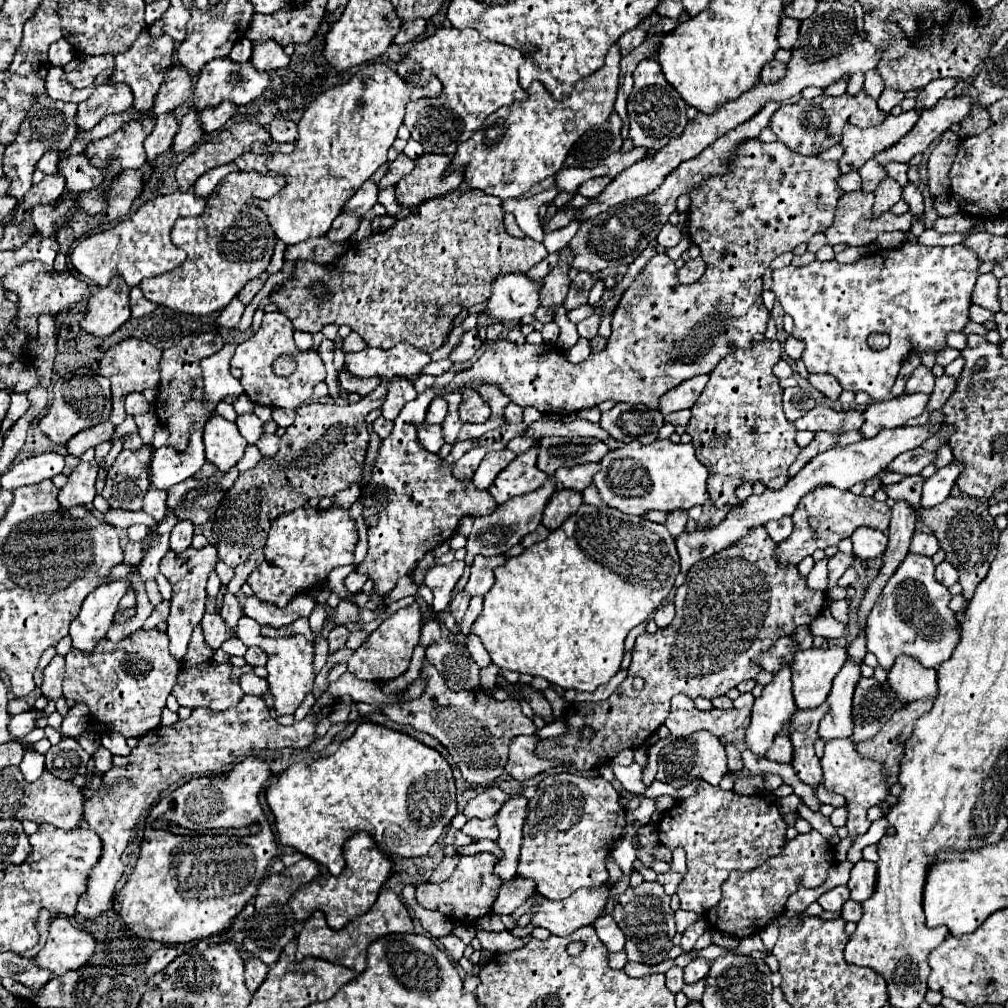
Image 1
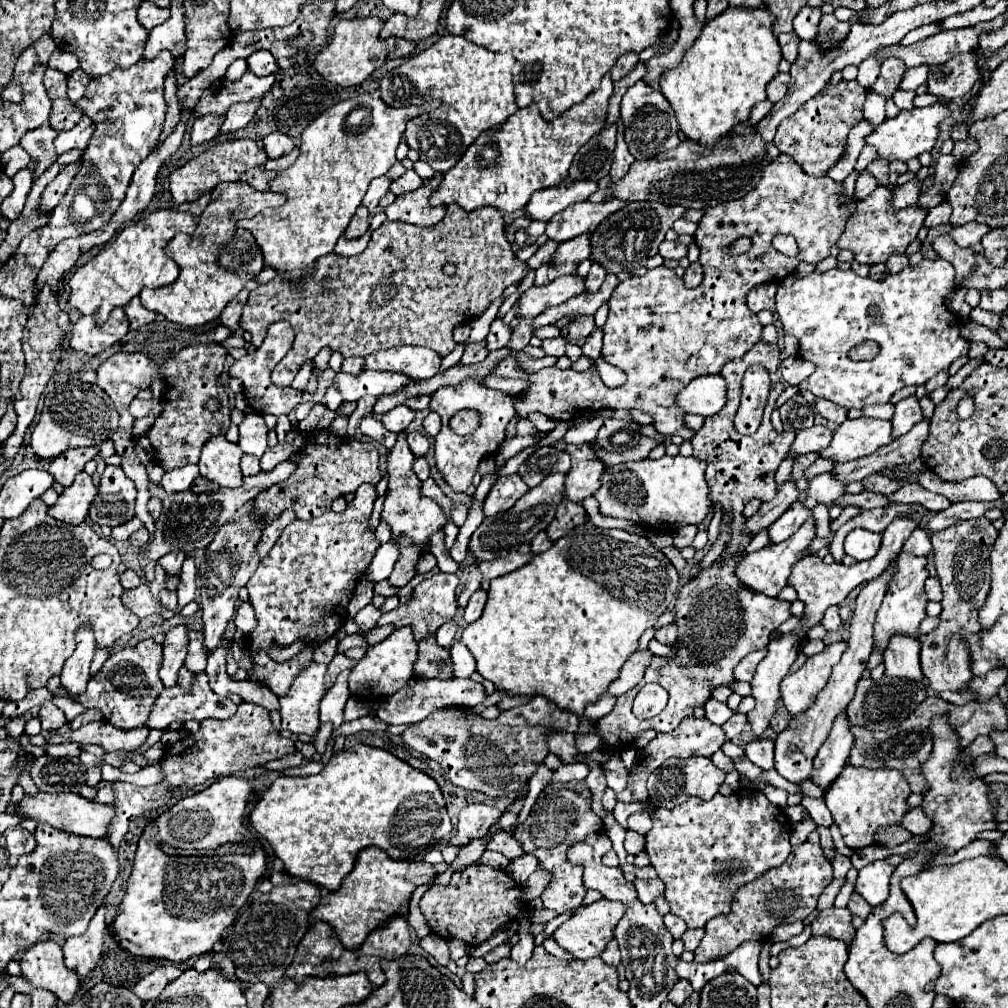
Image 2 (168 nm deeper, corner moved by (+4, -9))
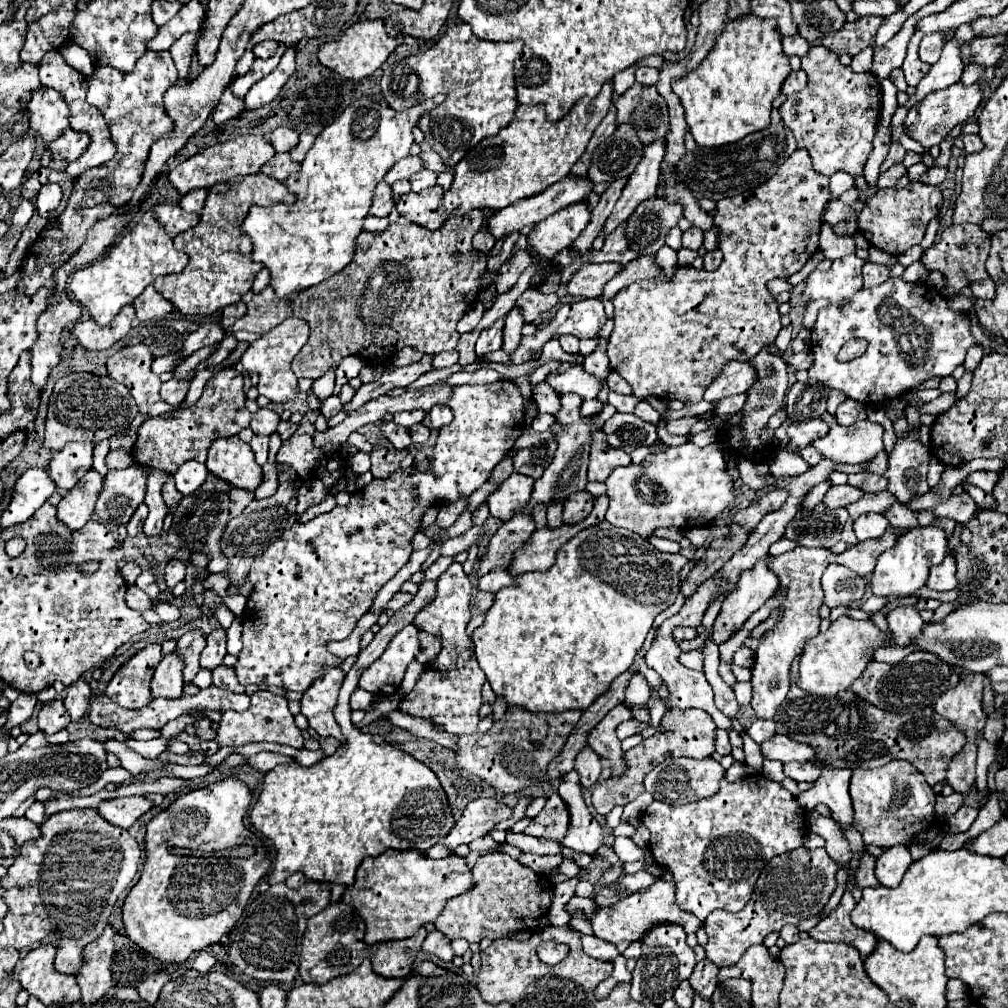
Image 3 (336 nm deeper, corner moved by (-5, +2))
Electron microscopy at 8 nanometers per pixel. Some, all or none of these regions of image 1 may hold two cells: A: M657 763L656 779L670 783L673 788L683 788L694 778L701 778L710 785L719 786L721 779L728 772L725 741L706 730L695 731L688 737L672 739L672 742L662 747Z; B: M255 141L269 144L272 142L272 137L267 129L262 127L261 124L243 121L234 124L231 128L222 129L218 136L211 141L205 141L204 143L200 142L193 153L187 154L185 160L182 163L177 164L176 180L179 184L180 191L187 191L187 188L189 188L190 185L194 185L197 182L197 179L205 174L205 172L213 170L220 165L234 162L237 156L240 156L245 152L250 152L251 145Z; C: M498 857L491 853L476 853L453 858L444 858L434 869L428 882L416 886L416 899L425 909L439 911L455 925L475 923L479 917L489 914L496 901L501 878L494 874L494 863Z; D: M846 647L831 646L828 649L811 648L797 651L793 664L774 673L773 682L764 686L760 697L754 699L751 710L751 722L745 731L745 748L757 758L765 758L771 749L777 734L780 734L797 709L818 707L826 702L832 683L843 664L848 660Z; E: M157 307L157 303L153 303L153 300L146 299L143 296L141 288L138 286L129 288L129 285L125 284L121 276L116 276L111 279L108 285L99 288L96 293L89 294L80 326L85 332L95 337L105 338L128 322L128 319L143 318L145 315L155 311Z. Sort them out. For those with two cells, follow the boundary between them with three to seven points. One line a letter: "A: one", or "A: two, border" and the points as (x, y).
A: one
B: one
C: two, border (460, 855), (454, 869), (446, 879), (438, 883), (428, 882)
D: two, border (790, 666), (791, 693), (797, 708)
E: two, border (130, 288), (129, 310), (132, 317)

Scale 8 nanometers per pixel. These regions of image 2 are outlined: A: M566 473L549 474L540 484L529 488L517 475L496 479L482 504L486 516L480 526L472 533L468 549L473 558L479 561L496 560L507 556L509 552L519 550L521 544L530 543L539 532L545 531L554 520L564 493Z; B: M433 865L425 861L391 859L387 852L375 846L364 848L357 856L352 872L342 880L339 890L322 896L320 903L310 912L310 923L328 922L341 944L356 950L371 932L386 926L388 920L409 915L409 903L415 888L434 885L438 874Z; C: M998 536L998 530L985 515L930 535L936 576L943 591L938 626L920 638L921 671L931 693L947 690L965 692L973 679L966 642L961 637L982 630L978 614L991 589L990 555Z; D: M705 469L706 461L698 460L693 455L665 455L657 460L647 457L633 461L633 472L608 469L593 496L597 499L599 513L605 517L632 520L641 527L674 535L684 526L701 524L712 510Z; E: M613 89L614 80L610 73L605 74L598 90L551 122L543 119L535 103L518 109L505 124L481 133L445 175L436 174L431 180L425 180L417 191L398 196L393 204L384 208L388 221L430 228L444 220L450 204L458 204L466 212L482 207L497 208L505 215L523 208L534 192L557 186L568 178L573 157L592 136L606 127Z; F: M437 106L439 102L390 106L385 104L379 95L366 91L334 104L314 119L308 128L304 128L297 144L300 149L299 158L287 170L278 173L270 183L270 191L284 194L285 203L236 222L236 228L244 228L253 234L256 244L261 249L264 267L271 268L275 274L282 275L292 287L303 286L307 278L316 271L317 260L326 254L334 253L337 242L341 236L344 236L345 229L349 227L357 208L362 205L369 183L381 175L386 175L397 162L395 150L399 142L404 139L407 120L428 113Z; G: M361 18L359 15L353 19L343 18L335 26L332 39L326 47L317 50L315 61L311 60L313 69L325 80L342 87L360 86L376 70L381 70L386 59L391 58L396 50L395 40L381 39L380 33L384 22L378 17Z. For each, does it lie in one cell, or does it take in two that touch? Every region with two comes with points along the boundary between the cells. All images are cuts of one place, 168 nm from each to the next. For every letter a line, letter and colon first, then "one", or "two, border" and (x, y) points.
A: two, border (530, 488), (503, 513), (486, 517)
B: one
C: one
D: one
E: two, border (442, 175), (428, 201), (433, 206), (445, 207)
F: one
G: one

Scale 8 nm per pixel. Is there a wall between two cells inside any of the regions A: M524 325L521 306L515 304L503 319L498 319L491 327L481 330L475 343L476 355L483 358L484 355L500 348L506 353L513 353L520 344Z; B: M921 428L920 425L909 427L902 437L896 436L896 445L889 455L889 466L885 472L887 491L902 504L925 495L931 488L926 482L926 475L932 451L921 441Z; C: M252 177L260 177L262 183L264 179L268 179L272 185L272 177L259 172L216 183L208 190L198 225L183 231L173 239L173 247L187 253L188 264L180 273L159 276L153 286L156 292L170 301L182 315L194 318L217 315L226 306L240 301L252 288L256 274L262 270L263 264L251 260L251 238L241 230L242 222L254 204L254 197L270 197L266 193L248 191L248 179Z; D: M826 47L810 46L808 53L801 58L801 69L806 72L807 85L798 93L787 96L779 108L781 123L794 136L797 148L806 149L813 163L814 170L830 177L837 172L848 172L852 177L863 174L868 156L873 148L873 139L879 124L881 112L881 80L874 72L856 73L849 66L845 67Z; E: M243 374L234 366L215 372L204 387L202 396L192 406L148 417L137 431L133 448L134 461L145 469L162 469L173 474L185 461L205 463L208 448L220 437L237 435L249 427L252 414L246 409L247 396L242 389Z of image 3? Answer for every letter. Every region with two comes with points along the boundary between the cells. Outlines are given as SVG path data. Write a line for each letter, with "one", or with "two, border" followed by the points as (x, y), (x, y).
A: two, border (503, 319), (502, 334), (501, 348)
B: one
C: one
D: one
E: one

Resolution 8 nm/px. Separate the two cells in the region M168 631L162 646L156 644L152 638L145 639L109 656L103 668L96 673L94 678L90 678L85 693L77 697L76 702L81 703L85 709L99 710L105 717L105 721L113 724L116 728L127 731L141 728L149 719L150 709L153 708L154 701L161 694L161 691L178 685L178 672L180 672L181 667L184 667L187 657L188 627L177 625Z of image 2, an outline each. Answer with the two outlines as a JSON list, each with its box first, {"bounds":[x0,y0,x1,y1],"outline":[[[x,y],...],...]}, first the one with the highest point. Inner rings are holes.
[{"bounds":[158,625,188,689],"outline":[[[177,625],[166,632],[163,642],[163,661],[158,670],[159,678],[164,689],[178,685],[178,672],[184,667],[187,657],[187,633],[188,627]]]},{"bounds":[75,638,164,731],"outline":[[[152,638],[131,644],[109,656],[103,668],[88,681],[85,693],[75,700],[85,709],[102,712],[105,721],[116,728],[127,731],[141,728],[149,719],[155,699],[164,691],[158,675],[162,661],[163,647],[156,644]]]}]

